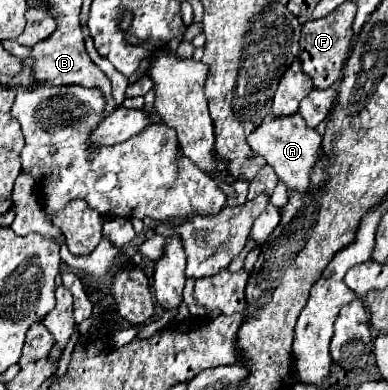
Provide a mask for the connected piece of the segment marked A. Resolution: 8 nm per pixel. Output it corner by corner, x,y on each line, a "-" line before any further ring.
270,114
268,118
262,120
262,124
246,138
252,150
256,150
260,156
266,158
266,162
274,168
278,178
288,186
288,190
298,190
304,192
310,182
310,170
318,160
320,152
320,142
322,136
314,130
308,128
304,118
300,114
292,114
288,118
276,118

